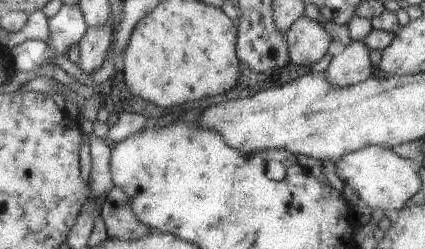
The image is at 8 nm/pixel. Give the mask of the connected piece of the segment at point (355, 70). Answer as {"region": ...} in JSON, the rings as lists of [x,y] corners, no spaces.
{"region":[[[351,41],[340,53],[332,56],[324,72],[335,87],[357,84],[376,72],[369,59],[370,48],[363,41]]]}

